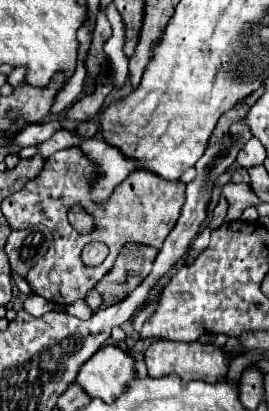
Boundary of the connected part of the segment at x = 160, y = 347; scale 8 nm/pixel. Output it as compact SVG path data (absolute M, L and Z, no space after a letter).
M155 340L145 350L145 364L151 378L161 378L169 374L179 374L183 380L205 380L217 382L227 374L227 358L221 354L221 348L203 346L199 342L169 342L169 340Z

